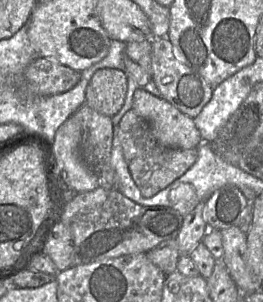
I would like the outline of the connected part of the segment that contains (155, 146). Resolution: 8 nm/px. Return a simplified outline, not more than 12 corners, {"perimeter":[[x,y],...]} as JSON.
{"perimeter":[[131,108],[119,141],[132,179],[149,198],[180,178],[198,148],[162,146]]}

